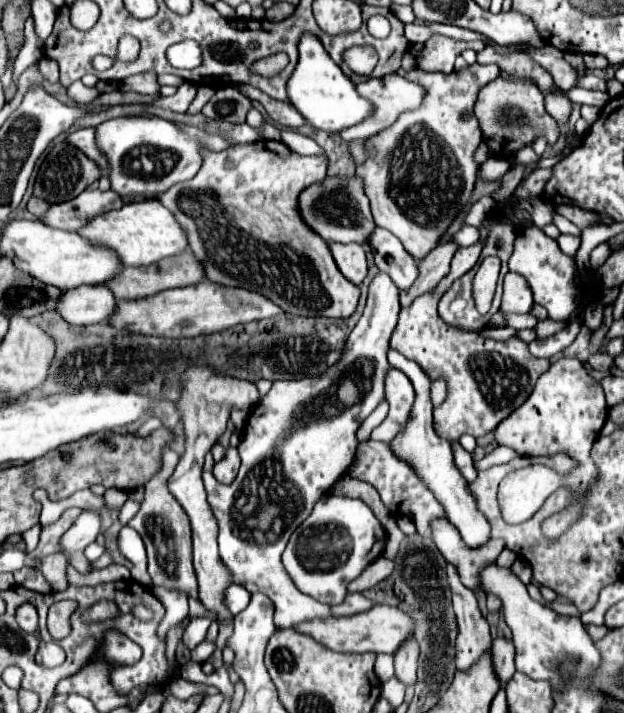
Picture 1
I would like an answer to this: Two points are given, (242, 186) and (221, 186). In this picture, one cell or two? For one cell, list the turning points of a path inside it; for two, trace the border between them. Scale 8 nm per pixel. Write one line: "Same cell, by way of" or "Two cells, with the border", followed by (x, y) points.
Same cell, by way of (238, 191)

